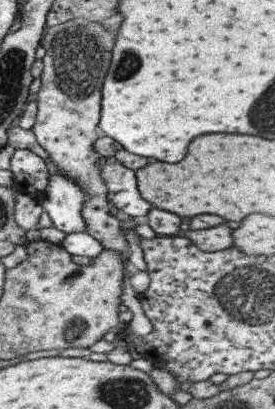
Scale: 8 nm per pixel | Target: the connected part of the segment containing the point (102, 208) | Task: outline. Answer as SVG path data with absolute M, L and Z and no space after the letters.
M76 16L75 19L44 29L40 45L45 49L45 54L42 57L40 87L36 92L36 119L30 129L37 144L47 152L47 161L83 193L80 216L86 225L85 232L100 242L105 250L115 250L123 260L126 270L121 284L120 301L132 313L128 322L131 339L126 345L126 350L132 359L137 359L138 354L143 351L141 337L145 337L153 328L149 319L145 318L138 293L127 280L134 271L127 260L129 243L120 226L122 217L112 211L107 201L107 188L100 178L101 169L98 168L100 156L92 146L93 141L100 137L97 129L101 82L111 60L113 42L115 42L113 32L105 29L101 22L90 21L83 17Z

